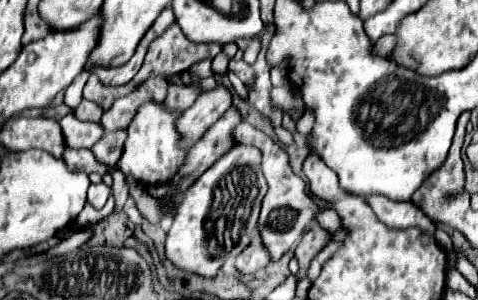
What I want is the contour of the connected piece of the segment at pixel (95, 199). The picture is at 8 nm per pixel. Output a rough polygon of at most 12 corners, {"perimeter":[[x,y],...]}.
{"perimeter":[[103,182],[91,184],[87,202],[93,208],[105,206],[111,190]]}

